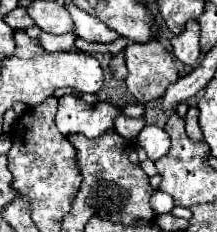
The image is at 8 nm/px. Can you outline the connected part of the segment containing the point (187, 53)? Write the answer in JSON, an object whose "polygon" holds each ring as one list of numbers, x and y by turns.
{"polygon":[[188,20,186,22,186,30,182,34,178,34,176,38,172,38,172,52,174,56,188,66,194,66,200,58,200,28,196,20]]}

